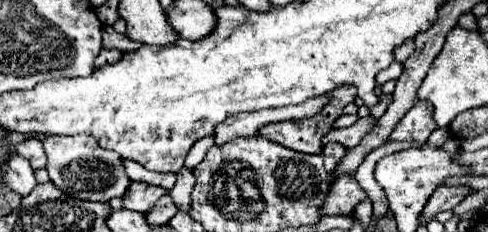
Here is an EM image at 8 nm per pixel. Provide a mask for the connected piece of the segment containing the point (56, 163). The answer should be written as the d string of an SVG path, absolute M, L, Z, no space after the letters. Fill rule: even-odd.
M47 136L43 140L43 148L47 154L47 172L51 182L67 196L77 196L79 200L89 202L109 202L111 198L123 196L131 182L125 176L121 156L117 152L103 150L93 136Z

